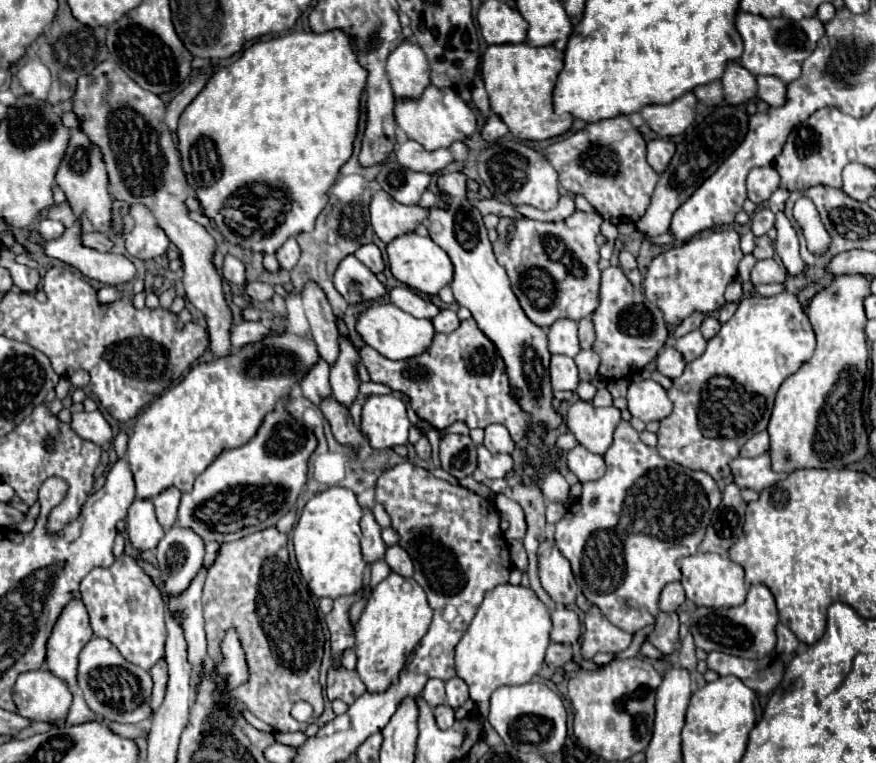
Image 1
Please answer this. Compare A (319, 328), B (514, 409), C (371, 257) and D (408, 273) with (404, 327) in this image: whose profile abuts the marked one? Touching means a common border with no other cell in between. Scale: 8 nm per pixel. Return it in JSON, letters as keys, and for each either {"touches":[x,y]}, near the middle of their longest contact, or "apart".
{"A":"apart","B":{"touches":[400,359]},"C":"apart","D":"apart"}

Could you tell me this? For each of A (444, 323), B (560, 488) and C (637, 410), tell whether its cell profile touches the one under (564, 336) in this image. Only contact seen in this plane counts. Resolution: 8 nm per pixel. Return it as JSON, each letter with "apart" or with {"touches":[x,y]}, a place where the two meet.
{"A":"apart","B":"apart","C":"apart"}

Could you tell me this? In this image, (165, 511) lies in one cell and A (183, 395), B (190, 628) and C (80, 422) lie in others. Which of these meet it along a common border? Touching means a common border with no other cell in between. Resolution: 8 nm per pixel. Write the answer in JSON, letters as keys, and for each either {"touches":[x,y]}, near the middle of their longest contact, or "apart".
{"A":{"touches":[167,489]},"B":"apart","C":"apart"}

